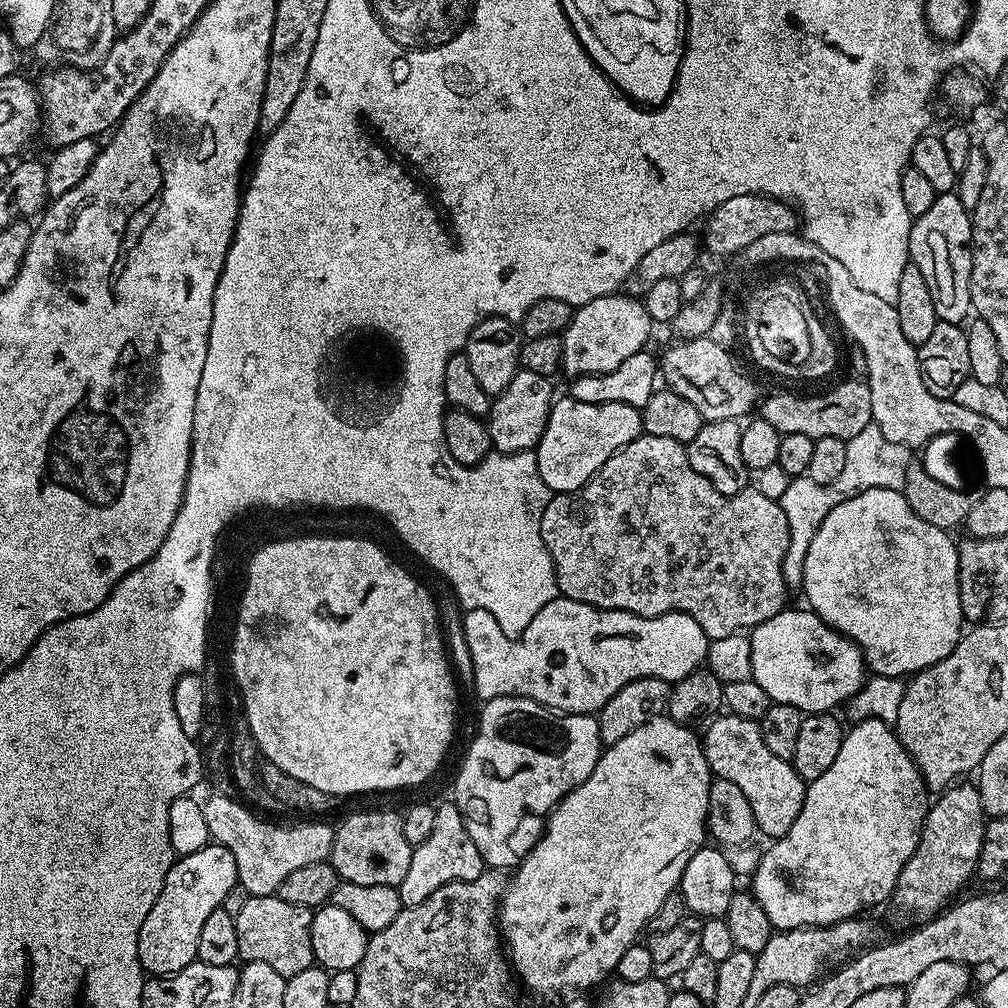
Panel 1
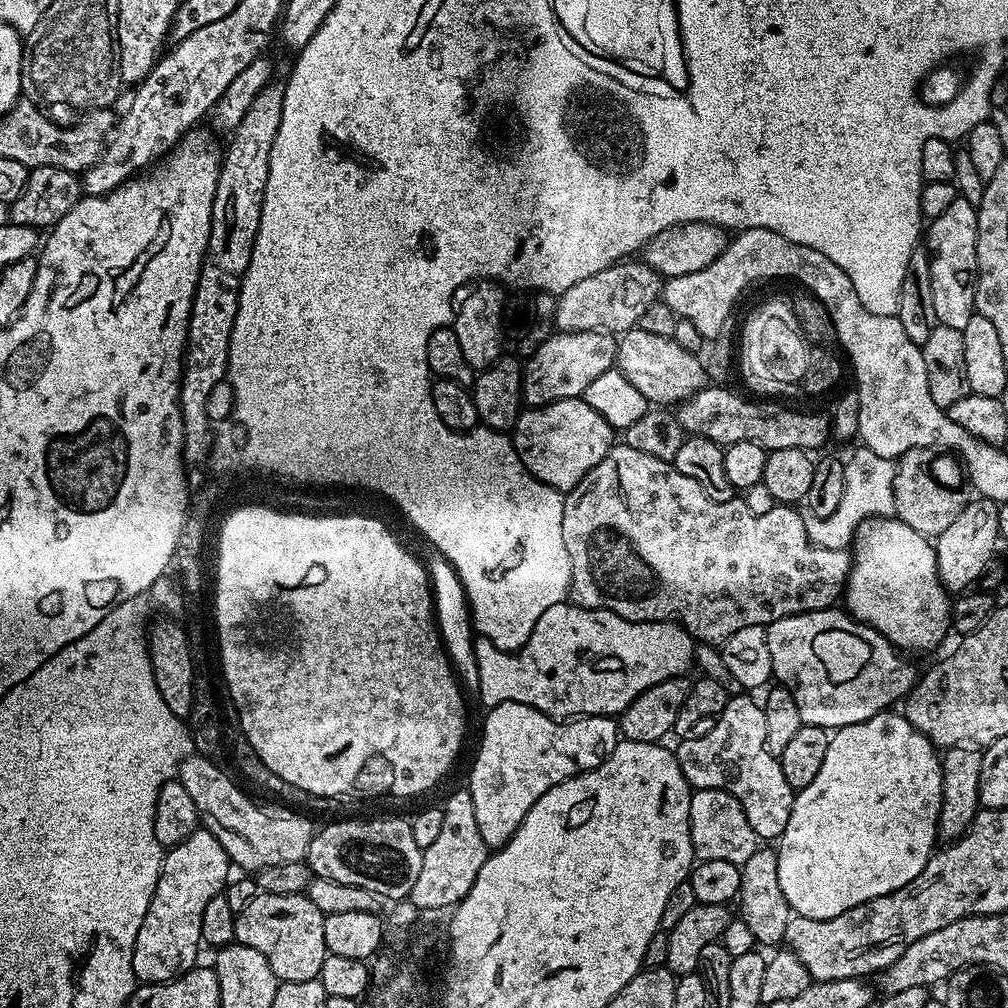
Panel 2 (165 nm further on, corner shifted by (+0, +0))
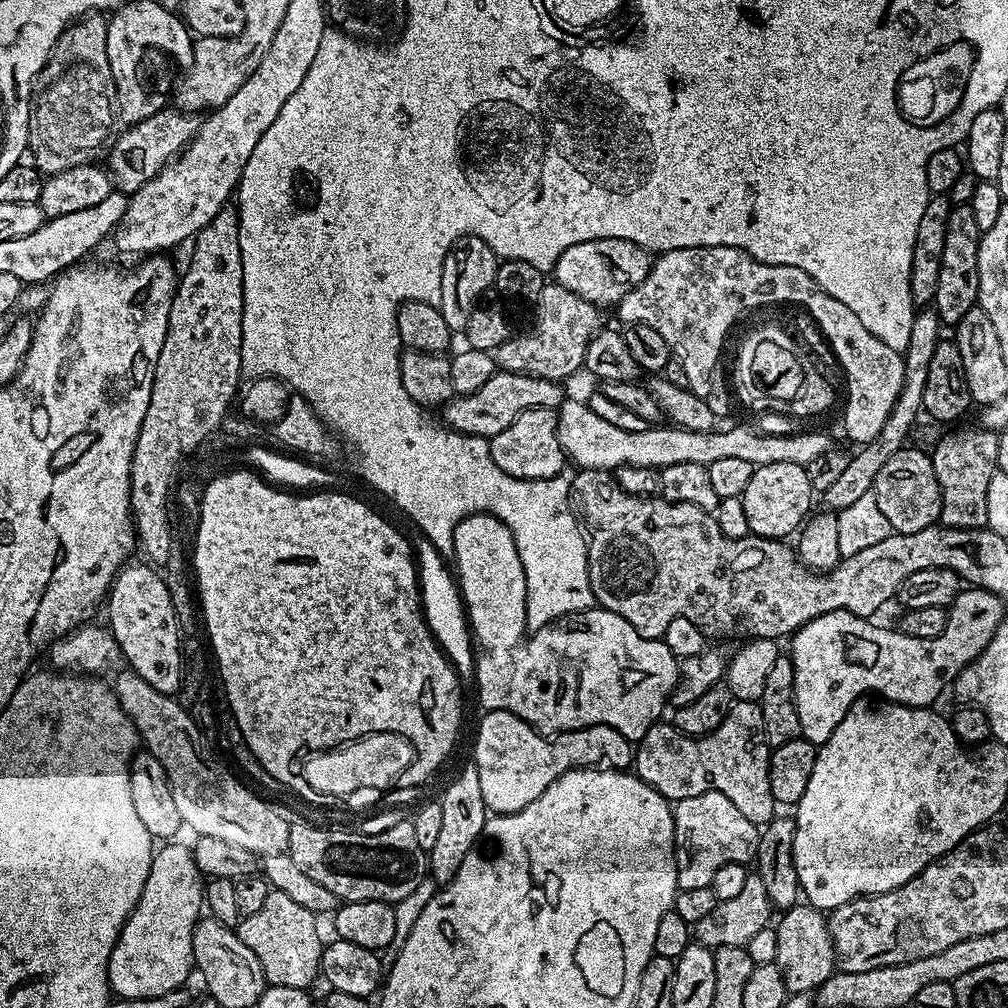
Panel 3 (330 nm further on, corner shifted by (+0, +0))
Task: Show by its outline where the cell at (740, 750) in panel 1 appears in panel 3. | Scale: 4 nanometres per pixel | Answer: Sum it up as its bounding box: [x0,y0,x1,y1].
[635,700,778,826]

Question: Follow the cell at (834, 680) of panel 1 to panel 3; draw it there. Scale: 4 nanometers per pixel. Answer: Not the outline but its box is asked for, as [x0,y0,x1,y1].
[790,586,1006,745]

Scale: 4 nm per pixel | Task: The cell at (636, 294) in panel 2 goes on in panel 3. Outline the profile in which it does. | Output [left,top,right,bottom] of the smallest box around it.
[494,282,602,382]

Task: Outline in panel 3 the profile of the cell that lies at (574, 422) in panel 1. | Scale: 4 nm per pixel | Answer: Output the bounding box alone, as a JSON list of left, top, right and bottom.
[490,408,566,480]

